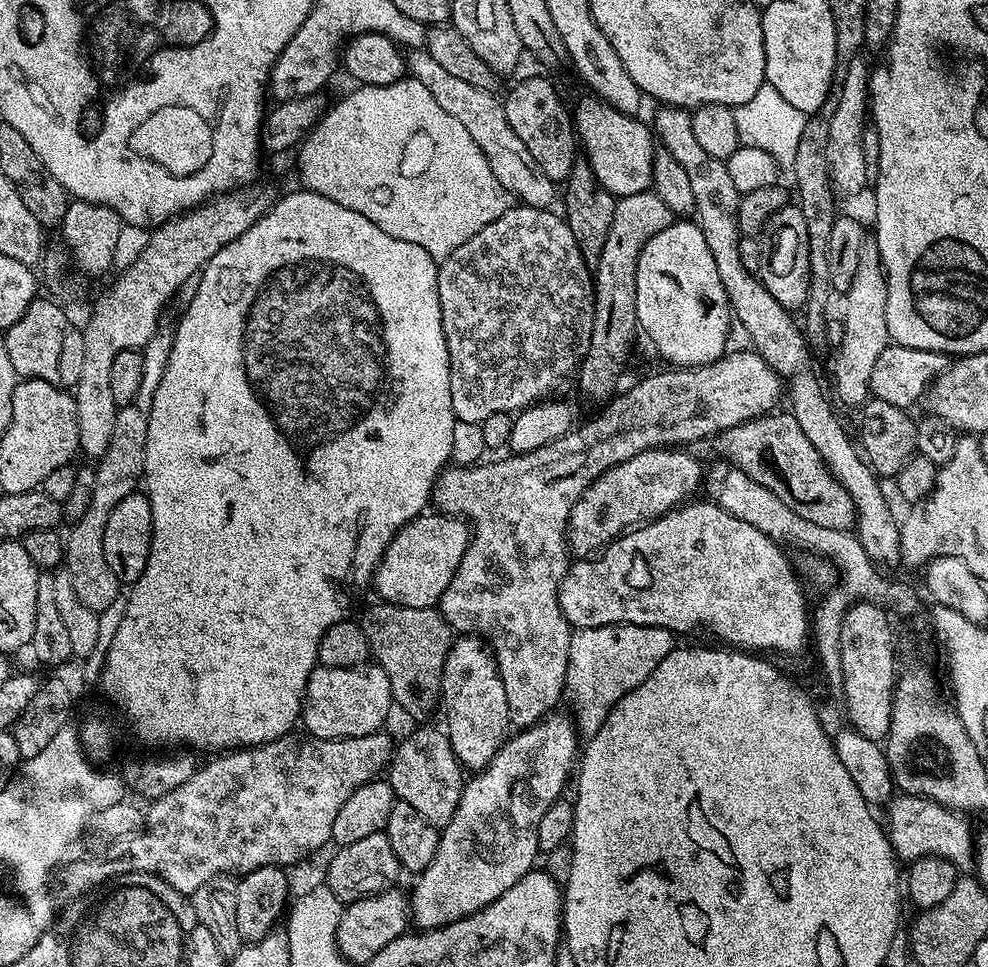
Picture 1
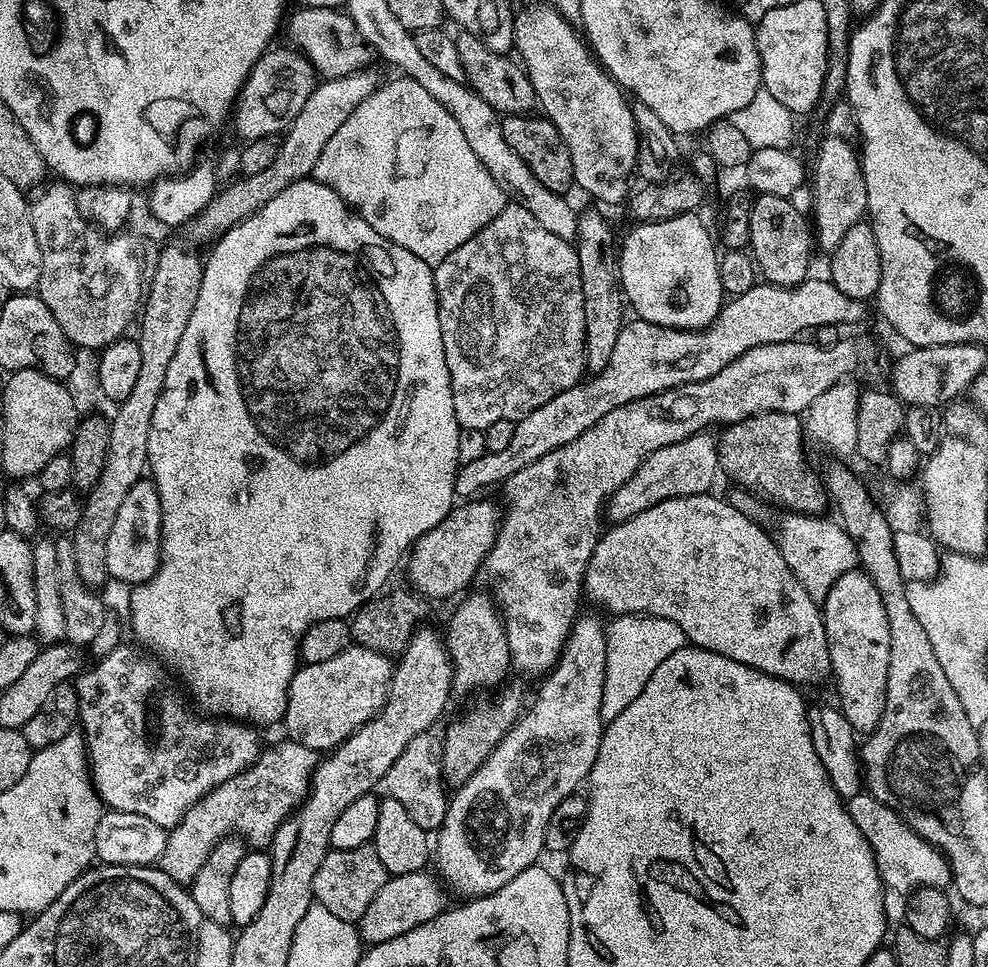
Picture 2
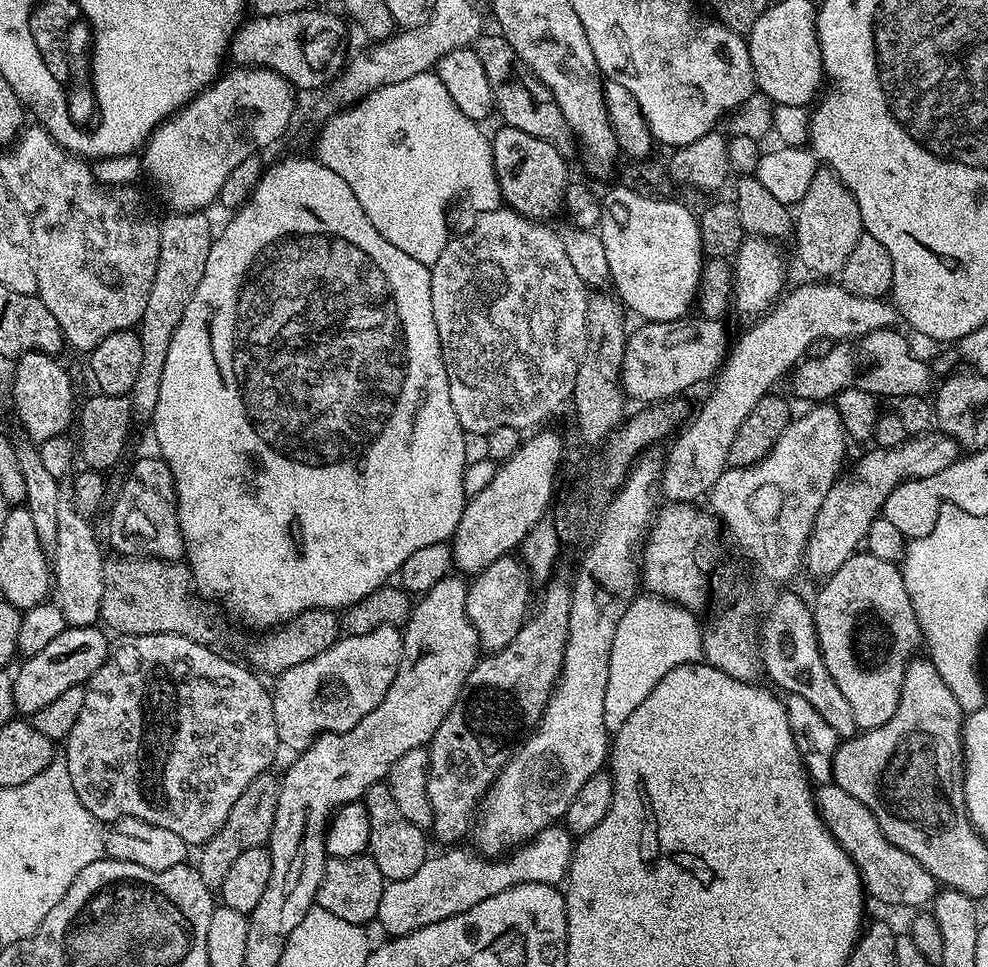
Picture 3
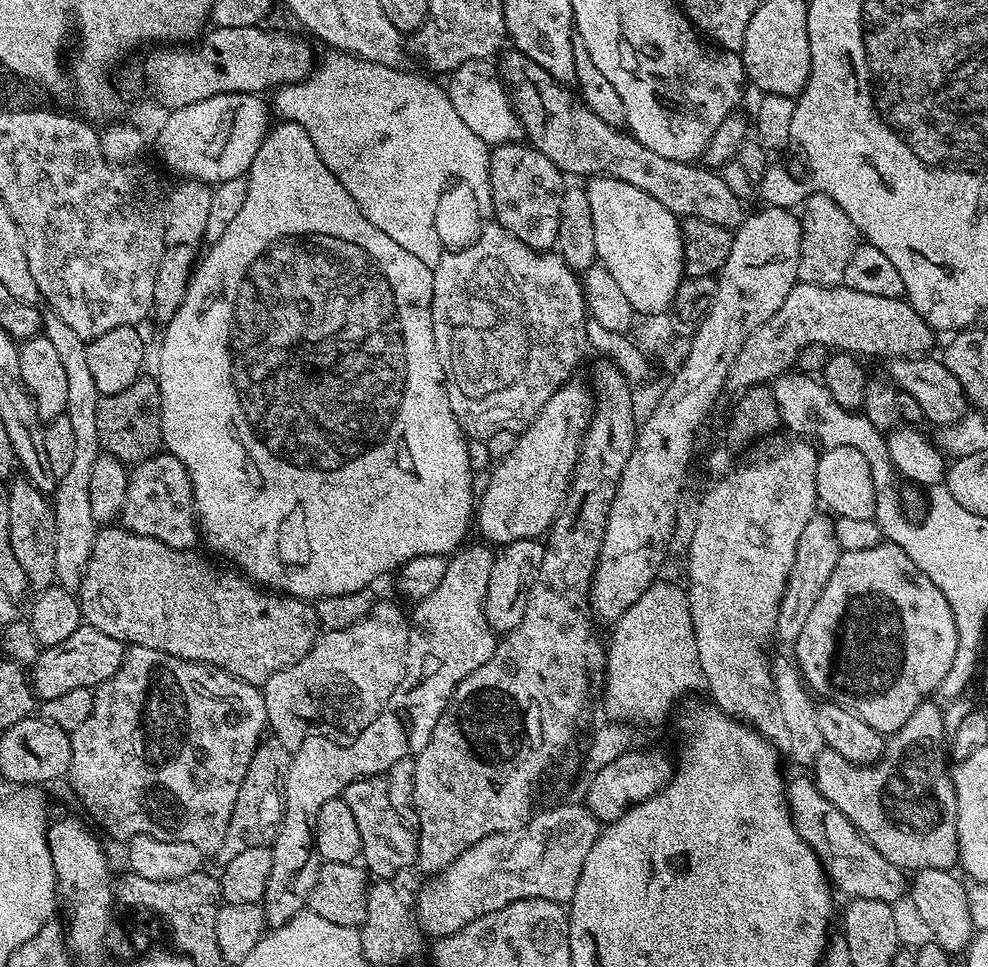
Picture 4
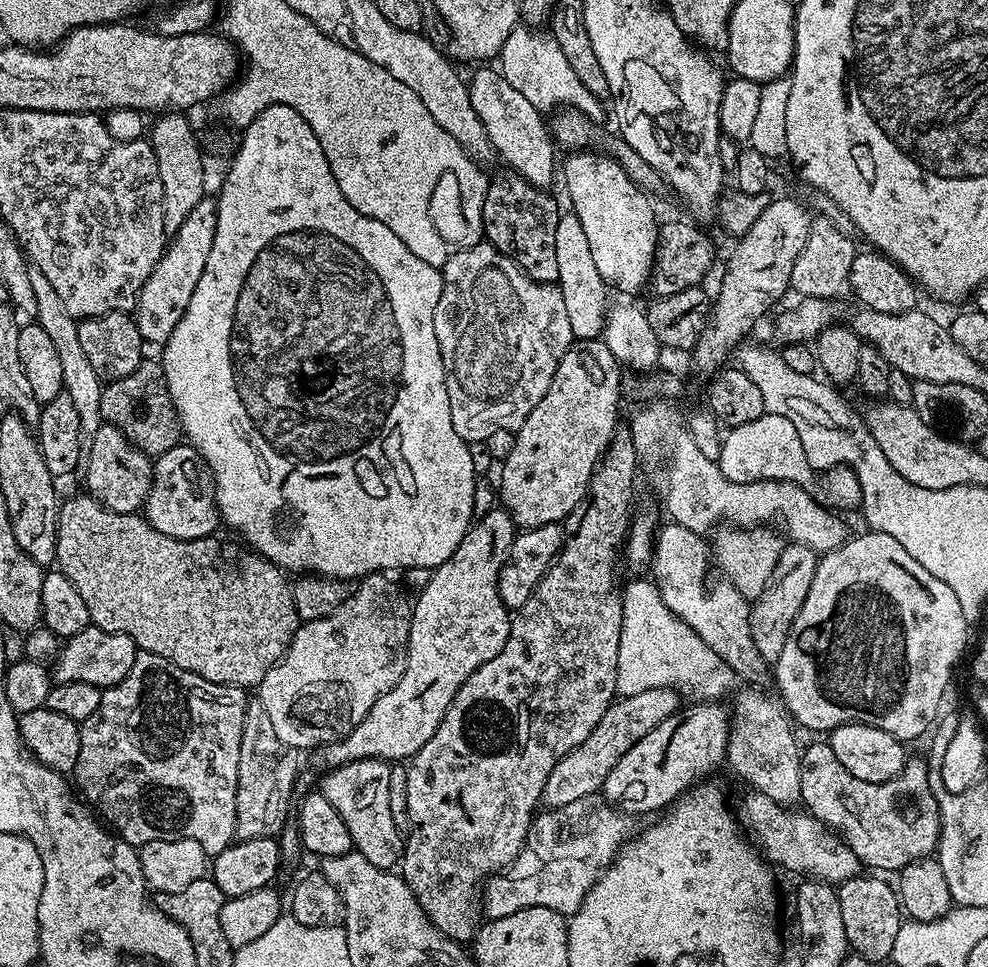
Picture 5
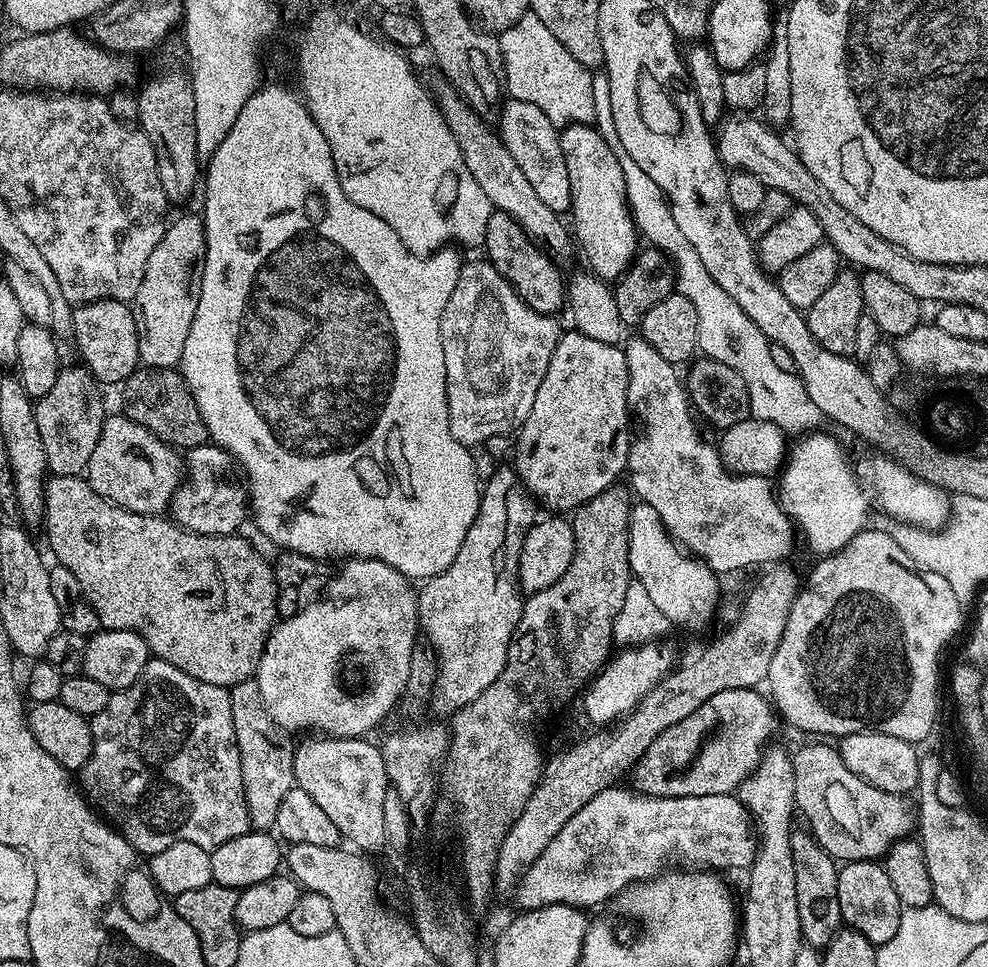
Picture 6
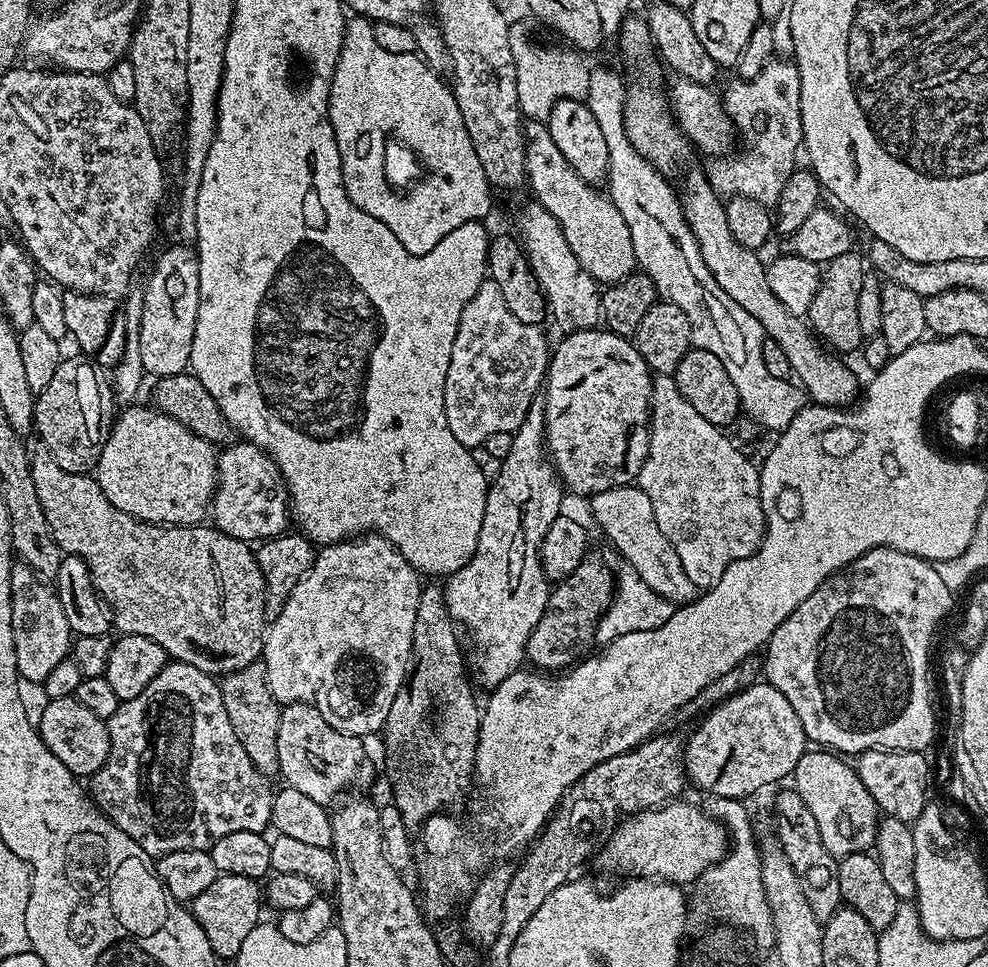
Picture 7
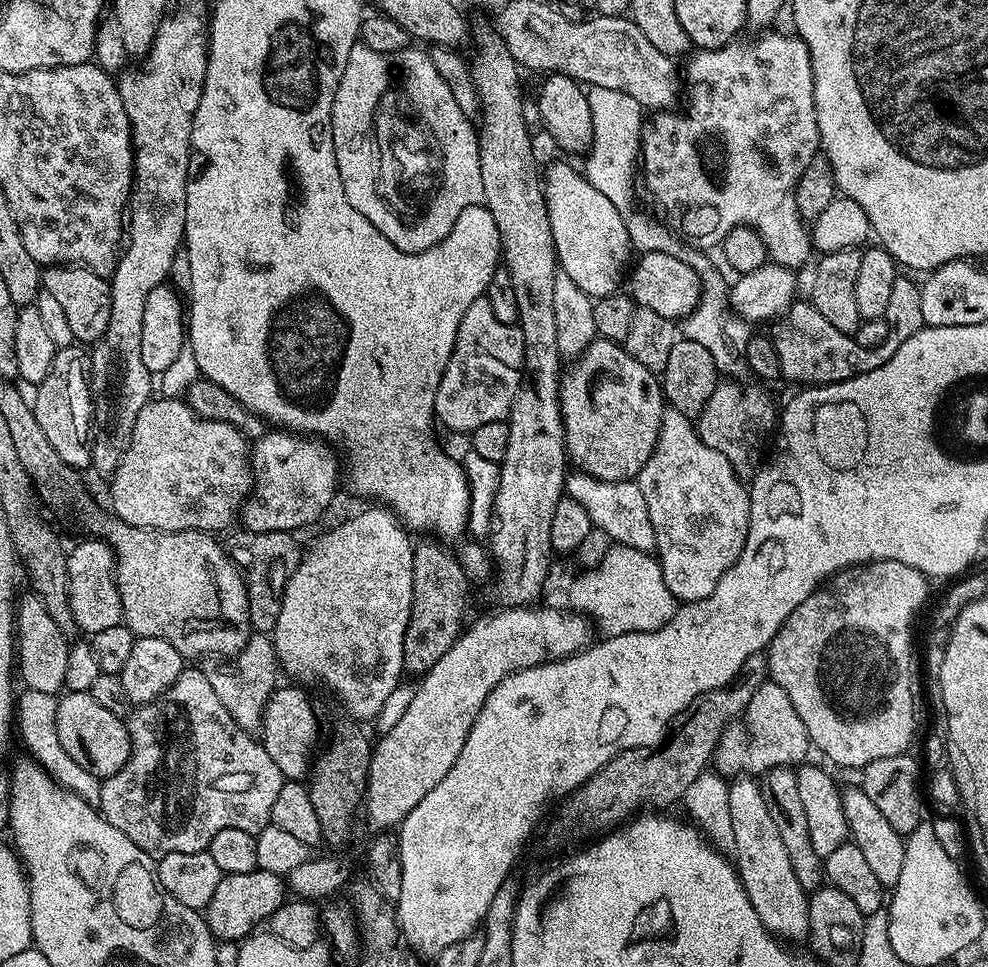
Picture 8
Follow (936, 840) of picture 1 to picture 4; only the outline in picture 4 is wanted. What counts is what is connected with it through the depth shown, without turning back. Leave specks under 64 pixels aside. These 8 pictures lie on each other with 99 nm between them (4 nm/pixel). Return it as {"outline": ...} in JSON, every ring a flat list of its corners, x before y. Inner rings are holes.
{"outline":[[811,775,796,776,793,780,791,777,786,784,786,795,792,824,824,865,828,879,837,893,845,892,848,898,874,898,891,905,905,896,910,885,905,869,894,866,894,862,886,862,886,858,882,858,882,854,870,846,854,822,850,822,850,818,846,818,846,814,842,814,834,802,822,798]]}

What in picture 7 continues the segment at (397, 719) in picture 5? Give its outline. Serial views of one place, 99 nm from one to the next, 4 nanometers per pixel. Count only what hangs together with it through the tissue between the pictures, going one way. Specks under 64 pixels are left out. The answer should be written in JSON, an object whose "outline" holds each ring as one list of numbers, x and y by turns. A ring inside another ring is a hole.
{"outline":[[537,398,532,401,530,410,526,410,520,429,512,433,510,454,501,460,498,474,488,485,482,526,470,562,462,566,462,570,451,573,442,584,448,615,461,629,464,627,468,631,476,647,476,680,485,690,497,688,509,674,525,663,528,639,546,610,550,581,542,570,540,547,542,538,546,538,546,530,550,530,550,522,562,514,560,492,562,485,546,451,544,402]]}

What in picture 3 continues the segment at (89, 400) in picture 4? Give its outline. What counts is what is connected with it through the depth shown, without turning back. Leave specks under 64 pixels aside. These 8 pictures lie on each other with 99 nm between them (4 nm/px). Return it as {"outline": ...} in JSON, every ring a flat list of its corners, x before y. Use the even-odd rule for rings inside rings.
{"outline":[[61,495,58,502,58,538,52,549,51,579,54,581,54,603,60,607,64,622,70,628,91,628,100,620,102,586,106,555,92,529,93,521,78,514,71,495]]}

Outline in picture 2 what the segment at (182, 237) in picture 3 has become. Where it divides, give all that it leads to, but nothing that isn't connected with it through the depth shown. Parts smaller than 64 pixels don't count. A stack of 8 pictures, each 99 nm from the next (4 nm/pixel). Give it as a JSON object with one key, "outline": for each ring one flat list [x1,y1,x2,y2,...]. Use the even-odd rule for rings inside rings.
{"outline":[[168,244,160,252,160,257,156,260,156,269,151,269,150,279,146,284,146,295,142,301,142,311,138,316,138,328,140,324,140,333,138,339,140,341,140,349,142,350,142,367,138,373,138,379,133,387,133,390,125,400,119,401,116,413,111,413,110,416,110,450,106,454,106,466,102,466,102,474,98,474,98,482,94,482,94,486,83,497,84,509,82,510,82,518,77,522,72,536,72,560,76,563,75,575,88,585,89,588,96,590,101,586,99,584,109,583,110,577,108,574,108,567,106,566,106,538,110,538,110,529,114,527,114,518,118,515,119,508,122,507,122,501,126,498,127,492,132,489,134,482,138,482,145,475,148,468,148,447,150,446,150,418,154,418,154,406,158,406,158,394,162,394,162,386,166,382,166,370,170,370,170,361,174,359,174,354,178,350,178,341,182,338,182,333,186,331,186,326,190,322,190,314,194,314,194,305,198,302,198,290,202,290,202,274,204,273,204,260,196,252,191,252,184,244]]}

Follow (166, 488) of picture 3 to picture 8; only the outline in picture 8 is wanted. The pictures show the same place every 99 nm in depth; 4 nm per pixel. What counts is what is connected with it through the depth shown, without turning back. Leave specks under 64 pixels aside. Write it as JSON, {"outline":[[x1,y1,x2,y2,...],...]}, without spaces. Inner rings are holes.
{"outline":[[268,430,258,437,250,448,252,493,240,509,243,527,249,532,296,534,299,528,314,523,331,506,336,479,342,476,342,468,327,450,319,439,287,430]]}

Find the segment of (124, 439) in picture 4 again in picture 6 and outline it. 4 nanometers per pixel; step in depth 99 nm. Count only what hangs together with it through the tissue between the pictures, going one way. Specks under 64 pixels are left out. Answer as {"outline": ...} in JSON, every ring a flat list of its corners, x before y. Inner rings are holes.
{"outline":[[145,367,137,370,124,381,122,391,123,415,138,422,140,426,146,426,146,430,150,430,160,440,180,450,207,443,209,434,205,420,186,386,184,376,177,369]]}

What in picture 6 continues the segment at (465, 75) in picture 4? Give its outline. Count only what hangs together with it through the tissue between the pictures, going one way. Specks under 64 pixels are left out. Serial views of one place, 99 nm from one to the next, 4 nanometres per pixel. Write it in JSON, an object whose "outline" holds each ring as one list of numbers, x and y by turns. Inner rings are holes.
{"outline":[[505,99,499,109,499,116,500,141,504,143,506,150,510,150,510,158,518,162,518,167,522,169,522,174,526,174,530,186,534,186,538,198,542,198,542,202,546,202,550,210,558,214,567,213,572,206,572,191,570,174,566,174,566,158,562,158,562,142,558,128,531,102]]}

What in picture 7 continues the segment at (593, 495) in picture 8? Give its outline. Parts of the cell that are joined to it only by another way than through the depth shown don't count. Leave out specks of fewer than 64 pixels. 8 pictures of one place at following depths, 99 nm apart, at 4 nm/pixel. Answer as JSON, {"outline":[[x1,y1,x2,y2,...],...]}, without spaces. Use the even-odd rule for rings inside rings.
{"outline":[[625,486,623,488,611,488,591,497,592,516,596,519,598,527,604,531,604,536,620,551,623,563,632,568,662,598,666,598,674,606,687,604,696,599,698,589,690,578,682,570,682,562,678,562,678,554,658,530,658,522,654,522,654,506,650,506,650,498,638,486]]}

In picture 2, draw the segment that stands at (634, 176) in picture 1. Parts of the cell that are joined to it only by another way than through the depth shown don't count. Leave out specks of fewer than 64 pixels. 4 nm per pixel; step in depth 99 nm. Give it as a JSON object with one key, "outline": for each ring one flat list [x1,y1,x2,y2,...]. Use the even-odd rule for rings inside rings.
{"outline":[[547,2,532,4,521,12,519,9,514,19,516,21,515,51,517,53,520,51,519,59,534,86,539,111,554,122,554,126,562,134,562,142,566,142,570,150,575,187,589,192,594,199,601,200,604,204,623,205,630,196,628,179,636,172,638,154,638,138,632,104,625,89,613,80,611,74,596,58,585,37,578,31,577,25,565,18,556,8,551,8]]}

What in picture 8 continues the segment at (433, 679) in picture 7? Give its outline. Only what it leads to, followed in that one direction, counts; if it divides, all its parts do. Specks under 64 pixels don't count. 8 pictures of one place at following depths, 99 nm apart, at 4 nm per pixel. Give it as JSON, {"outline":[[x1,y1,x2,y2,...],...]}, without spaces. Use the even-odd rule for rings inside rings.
{"outline":[[432,538,424,540,412,549,414,558,414,598,410,610,410,622,406,626,404,639,404,667,409,673,423,674,429,672,450,650,450,646,460,636,465,627,464,603,468,600,470,577,464,571,459,555,456,556,443,543]]}

